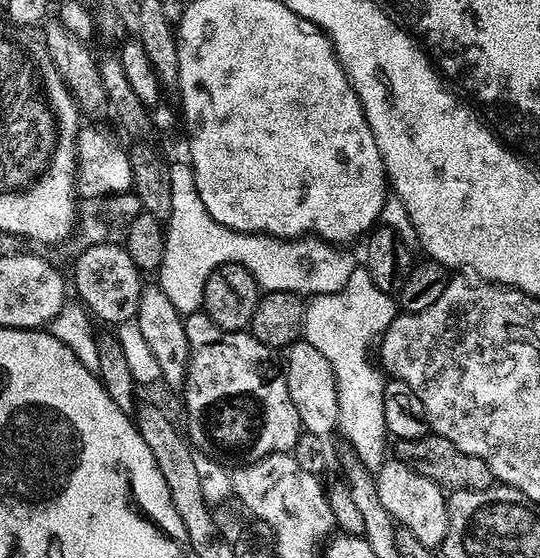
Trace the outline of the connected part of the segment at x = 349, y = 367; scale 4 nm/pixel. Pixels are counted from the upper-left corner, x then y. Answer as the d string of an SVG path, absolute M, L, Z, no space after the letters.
M363 267L354 268L351 279L347 279L339 291L316 294L305 306L304 340L309 341L311 347L316 347L326 357L327 363L331 363L331 371L335 371L339 391L337 429L349 440L351 452L373 475L381 470L381 465L387 460L387 430L383 419L386 378L375 361L373 366L368 349L372 345L374 348L375 342L397 318L398 312L396 300L390 294L379 291Z

